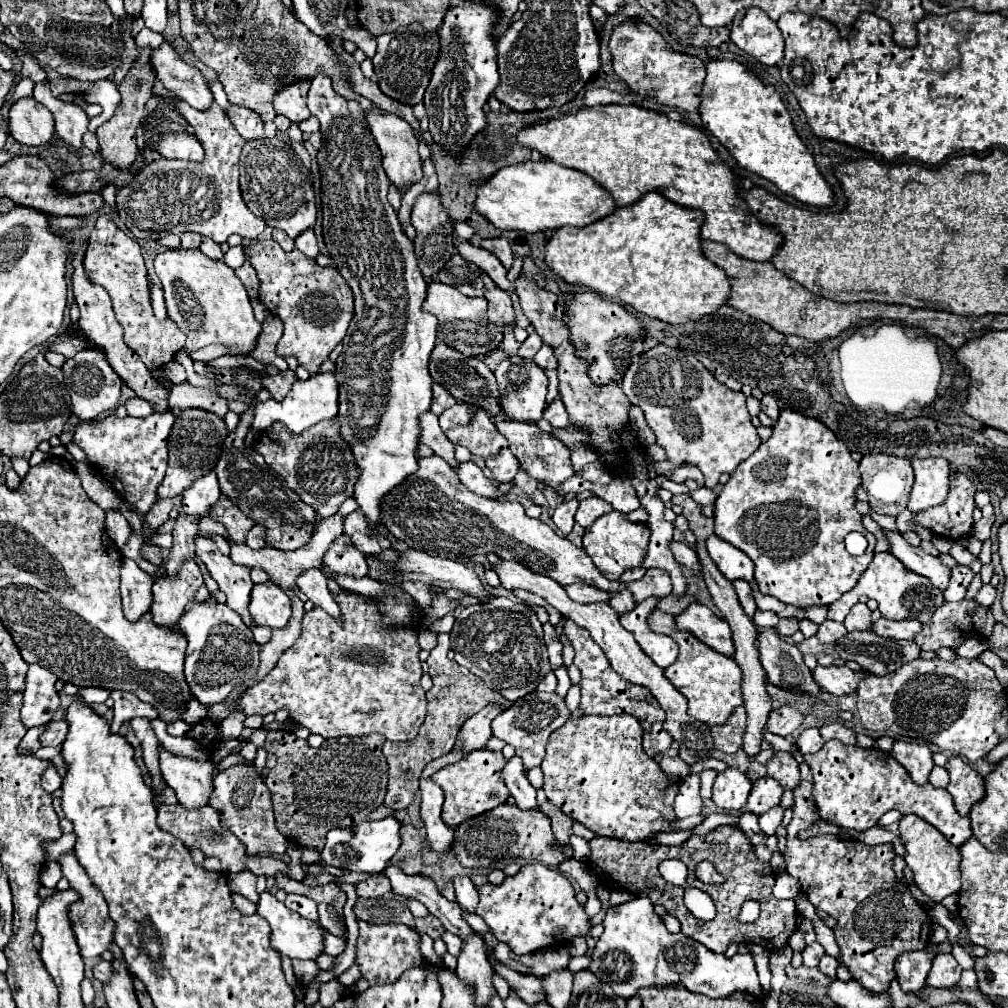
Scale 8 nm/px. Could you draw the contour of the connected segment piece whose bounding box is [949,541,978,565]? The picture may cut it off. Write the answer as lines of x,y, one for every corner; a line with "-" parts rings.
956,541
952,543
949,554
961,565
969,565
978,559

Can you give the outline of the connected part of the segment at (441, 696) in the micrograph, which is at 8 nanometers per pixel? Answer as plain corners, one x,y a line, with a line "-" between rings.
438,634
438,646
430,652
430,658
426,660
430,670
428,674
432,676
432,688
426,692
428,698
428,714
420,726
420,732
414,740
410,742
384,742
382,752
388,760
388,792
384,798
384,806
392,810
402,810
406,808
418,790
418,778
424,770
424,766
444,754
450,752
450,744
454,744
460,726
478,710
482,710
488,702
498,702
502,704
504,698
490,690
478,676
474,676
470,670
462,668
456,662
450,662
446,658
446,652
451,649
450,635

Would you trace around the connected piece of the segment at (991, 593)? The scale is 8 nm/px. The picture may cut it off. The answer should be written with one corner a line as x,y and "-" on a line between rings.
985,584
981,587
980,591
974,597
974,600
984,607
989,607
996,598
996,588
990,584

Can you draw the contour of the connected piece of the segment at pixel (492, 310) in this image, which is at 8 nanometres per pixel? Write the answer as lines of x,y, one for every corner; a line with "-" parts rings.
482,274
482,282
484,282
484,298
490,302
488,318
498,326
506,326
506,324
514,326
514,308
508,292
500,290
486,274

